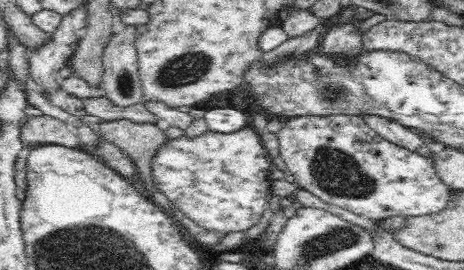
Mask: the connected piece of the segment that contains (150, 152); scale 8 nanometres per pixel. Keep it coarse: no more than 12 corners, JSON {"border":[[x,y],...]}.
{"border":[[101,121],[97,132],[128,155],[153,201],[151,159],[166,127]]}

